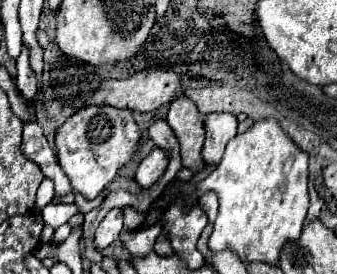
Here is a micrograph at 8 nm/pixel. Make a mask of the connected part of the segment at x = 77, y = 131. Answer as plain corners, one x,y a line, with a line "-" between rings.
101,104
87,106
69,116
55,132
55,154
71,182
73,192
83,194
87,200
95,200
105,184
115,178
117,170
131,160
139,136
139,126
129,110

